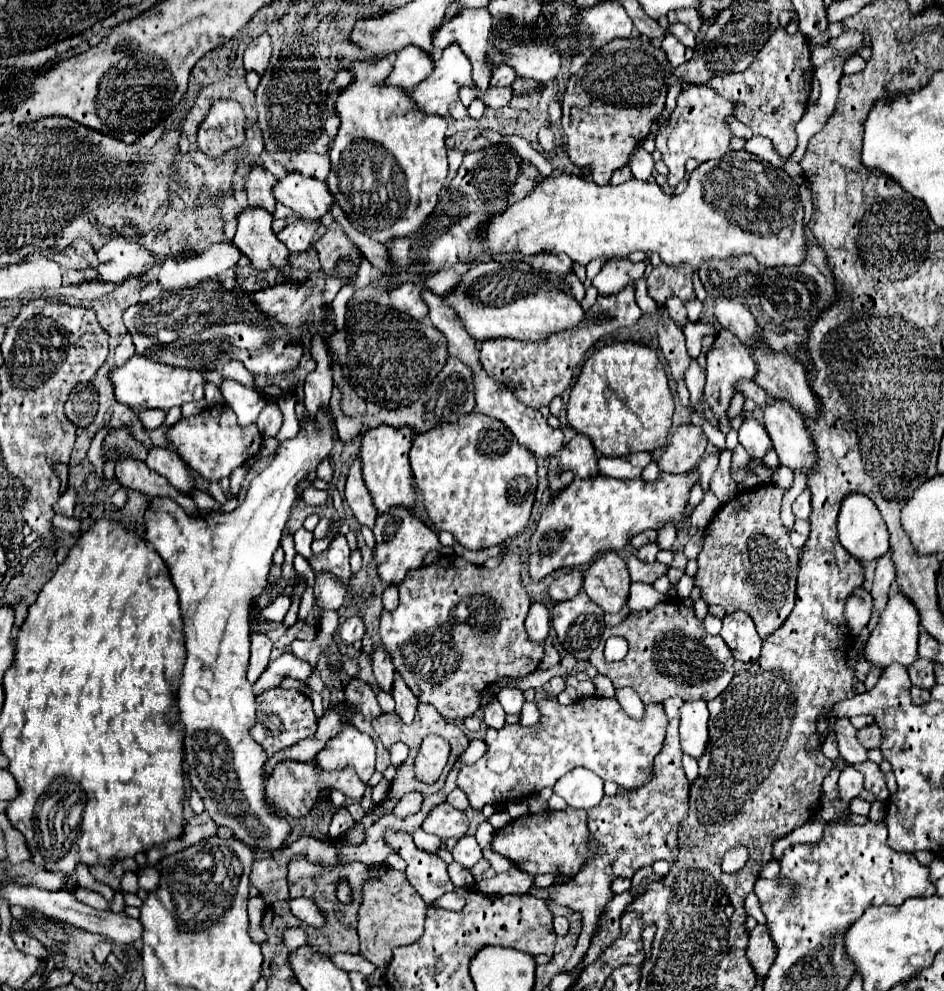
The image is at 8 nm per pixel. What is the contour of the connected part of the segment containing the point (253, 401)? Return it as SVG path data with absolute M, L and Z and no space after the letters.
M227 378L221 380L219 388L221 388L221 394L223 394L227 406L231 406L233 412L237 414L241 426L249 426L257 420L259 412L265 406L263 396L259 396L255 390L243 386L235 380L227 380Z

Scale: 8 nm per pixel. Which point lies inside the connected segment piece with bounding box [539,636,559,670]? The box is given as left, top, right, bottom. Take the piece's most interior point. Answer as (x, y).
(551, 657)

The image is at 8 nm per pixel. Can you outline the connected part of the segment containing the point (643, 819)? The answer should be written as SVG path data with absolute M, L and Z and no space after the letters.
M671 720L667 726L667 736L661 752L655 756L655 780L649 780L645 788L637 788L635 792L627 792L619 788L615 796L605 796L599 806L587 812L587 828L599 842L599 850L595 858L589 860L579 876L571 878L571 882L563 886L549 886L545 890L531 888L535 898L555 896L557 904L569 906L581 914L583 930L579 934L577 946L563 966L561 972L571 972L587 954L593 936L599 930L601 914L607 904L613 900L611 884L615 878L631 878L639 868L651 866L657 860L675 862L679 854L679 824L687 818L689 808L689 784L681 768L681 746L679 746L679 720Z

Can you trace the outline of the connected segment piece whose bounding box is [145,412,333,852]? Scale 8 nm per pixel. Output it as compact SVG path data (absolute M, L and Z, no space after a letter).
M319 412L315 420L309 420L305 422L305 426L299 430L299 434L291 440L285 440L279 444L277 448L277 454L273 458L273 462L251 482L251 490L247 492L243 504L233 510L233 512L205 512L203 516L187 516L183 512L183 508L179 508L179 504L175 504L171 498L151 498L149 500L149 510L145 514L145 526L147 526L147 532L145 532L145 538L147 542L153 544L153 548L159 552L159 556L165 560L169 572L171 572L171 578L173 578L173 584L179 592L179 608L181 608L181 620L183 620L183 640L185 640L185 666L183 666L183 676L181 676L181 682L179 682L179 690L175 692L175 706L177 706L177 720L179 724L183 724L183 748L187 754L185 760L189 762L189 784L193 790L199 792L199 796L203 798L203 804L205 804L205 812L213 818L215 824L223 826L223 828L229 828L229 832L241 840L243 844L251 844L251 846L257 846L261 850L269 850L269 852L275 852L279 848L285 846L285 840L287 836L291 834L291 826L287 822L287 818L283 818L279 812L273 810L273 806L269 804L267 796L265 796L265 762L269 760L269 756L263 752L263 748L251 738L249 730L253 728L253 720L255 720L255 696L253 696L253 690L251 690L251 684L247 684L247 678L245 678L245 672L247 672L247 664L249 664L249 622L251 622L251 610L253 610L253 598L257 598L265 586L267 586L267 574L269 574L269 566L273 562L273 552L277 550L279 546L279 540L281 540L281 534L283 534L283 528L285 528L285 522L289 518L289 510L293 506L293 502L297 500L297 484L301 480L305 480L307 472L315 470L319 466L319 462L323 458L327 458L327 454L331 452L333 448L333 432L331 432L331 420L329 420L329 412Z

